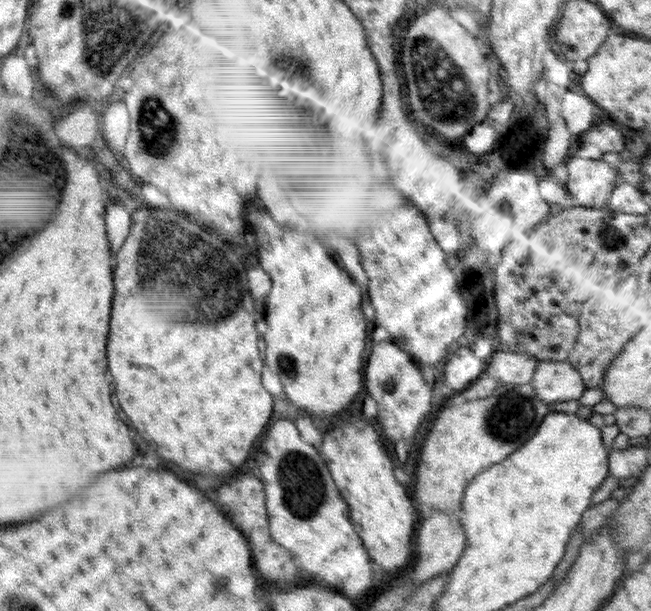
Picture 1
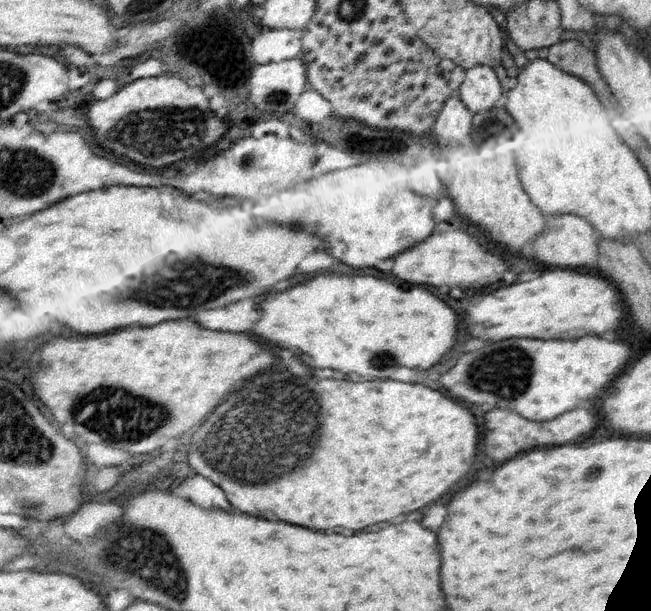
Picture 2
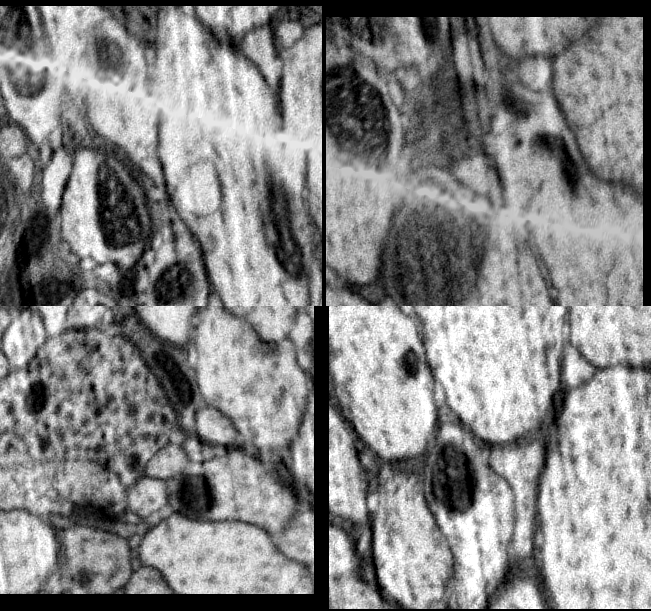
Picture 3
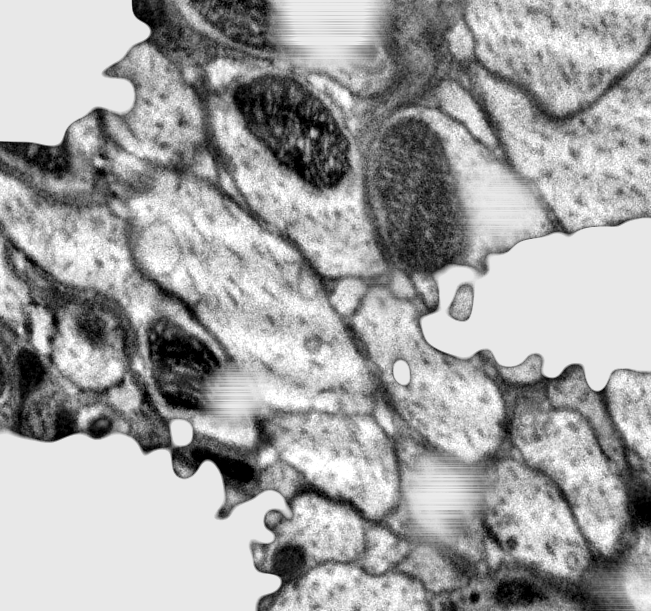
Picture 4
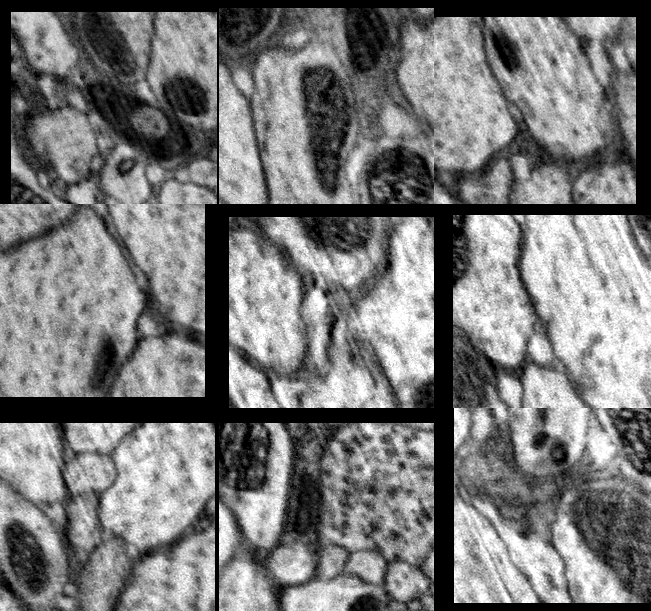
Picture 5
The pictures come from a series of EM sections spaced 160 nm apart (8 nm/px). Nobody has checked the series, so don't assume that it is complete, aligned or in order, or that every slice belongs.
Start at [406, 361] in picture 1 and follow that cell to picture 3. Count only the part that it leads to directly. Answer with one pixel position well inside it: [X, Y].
[338, 478]

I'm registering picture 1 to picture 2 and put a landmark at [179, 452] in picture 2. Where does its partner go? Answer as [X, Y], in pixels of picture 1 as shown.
[139, 212]

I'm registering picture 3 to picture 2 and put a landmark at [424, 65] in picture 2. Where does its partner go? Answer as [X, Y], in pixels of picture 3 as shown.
[119, 446]

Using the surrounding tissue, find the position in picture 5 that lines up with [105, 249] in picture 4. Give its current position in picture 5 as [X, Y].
[391, 302]

